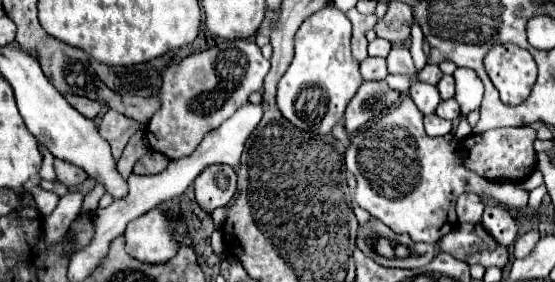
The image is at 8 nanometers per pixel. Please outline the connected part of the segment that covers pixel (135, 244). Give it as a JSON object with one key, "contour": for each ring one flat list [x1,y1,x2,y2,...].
{"contour":[[154,208,128,224,128,228,124,232,126,252,142,262,162,264,178,254,178,250,182,246,182,244,178,244,178,236,186,236,186,232,188,232,188,224,186,224,186,218,182,212,178,216,170,216,166,212,166,208]]}

